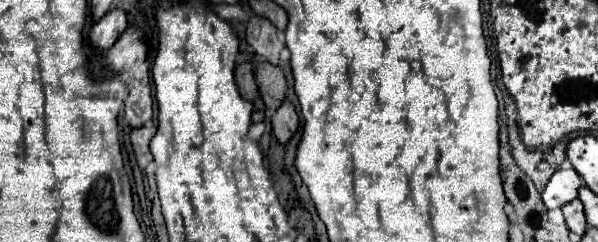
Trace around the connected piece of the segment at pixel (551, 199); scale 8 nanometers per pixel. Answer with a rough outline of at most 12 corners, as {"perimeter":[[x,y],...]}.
{"perimeter":[[556,170],[542,192],[546,208],[562,208],[578,198],[582,178]]}

